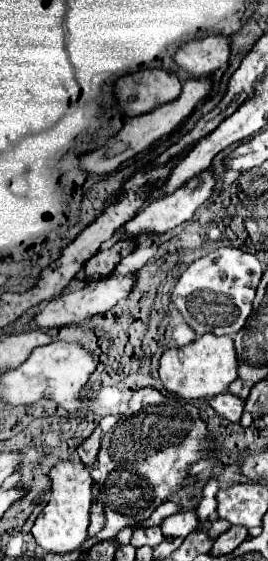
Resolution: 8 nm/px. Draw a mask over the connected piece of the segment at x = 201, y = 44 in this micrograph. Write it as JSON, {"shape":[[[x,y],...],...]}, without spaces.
{"shape":[[[227,37],[193,39],[189,43],[183,43],[173,59],[191,77],[203,77],[227,65],[229,41]]]}

